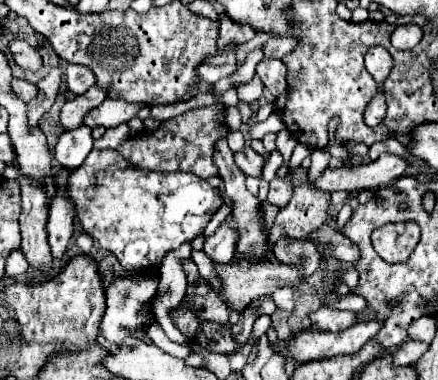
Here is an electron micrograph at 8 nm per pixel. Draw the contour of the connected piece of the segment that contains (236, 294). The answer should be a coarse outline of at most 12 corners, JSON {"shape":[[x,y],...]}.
{"shape":[[277,259],[215,263],[219,297],[243,311],[303,281]]}

